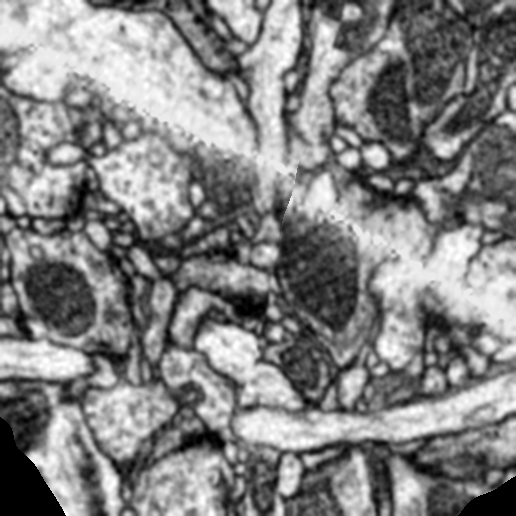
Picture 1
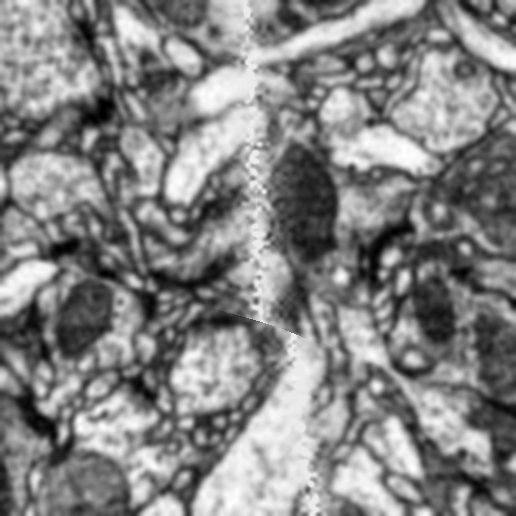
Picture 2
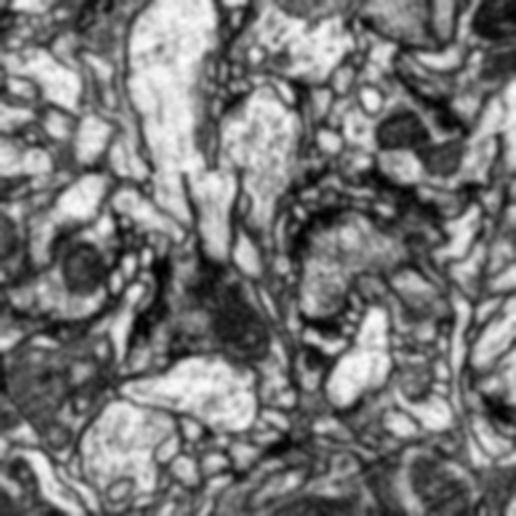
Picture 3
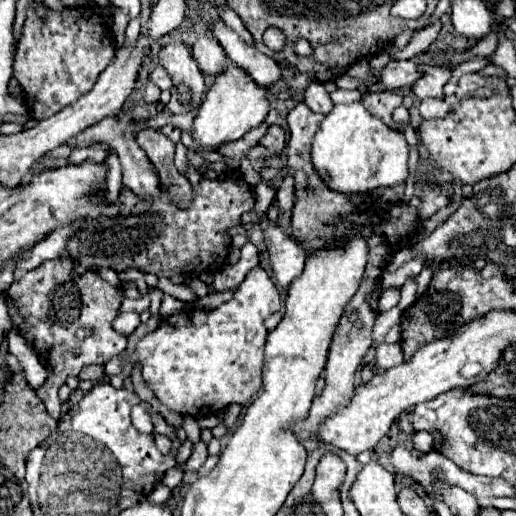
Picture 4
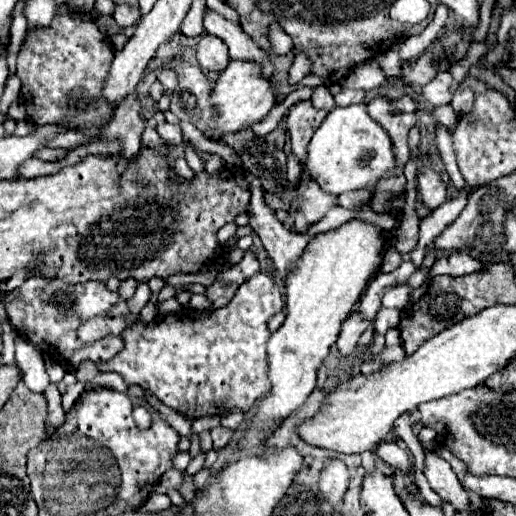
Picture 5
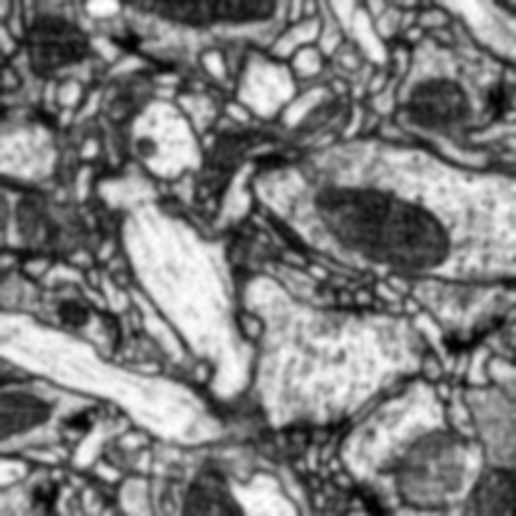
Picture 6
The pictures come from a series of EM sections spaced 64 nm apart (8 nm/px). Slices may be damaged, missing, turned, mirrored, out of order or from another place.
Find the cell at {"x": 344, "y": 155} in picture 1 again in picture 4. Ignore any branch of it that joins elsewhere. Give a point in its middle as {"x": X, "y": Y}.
{"x": 409, "y": 292}

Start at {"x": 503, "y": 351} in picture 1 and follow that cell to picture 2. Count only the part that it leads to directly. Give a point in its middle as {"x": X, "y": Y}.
{"x": 434, "y": 36}

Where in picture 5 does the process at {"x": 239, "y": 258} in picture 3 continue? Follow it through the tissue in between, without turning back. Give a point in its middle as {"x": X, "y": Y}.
{"x": 285, "y": 248}

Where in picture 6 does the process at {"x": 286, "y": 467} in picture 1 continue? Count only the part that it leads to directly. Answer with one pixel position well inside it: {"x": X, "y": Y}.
{"x": 305, "y": 64}

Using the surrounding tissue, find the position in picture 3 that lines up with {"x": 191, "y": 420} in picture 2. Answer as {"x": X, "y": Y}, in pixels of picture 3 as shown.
{"x": 253, "y": 85}

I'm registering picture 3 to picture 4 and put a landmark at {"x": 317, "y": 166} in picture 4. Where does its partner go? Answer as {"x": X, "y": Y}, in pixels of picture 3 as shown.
{"x": 255, "y": 361}

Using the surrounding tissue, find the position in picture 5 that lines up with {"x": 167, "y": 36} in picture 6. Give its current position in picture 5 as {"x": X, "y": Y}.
{"x": 348, "y": 43}

